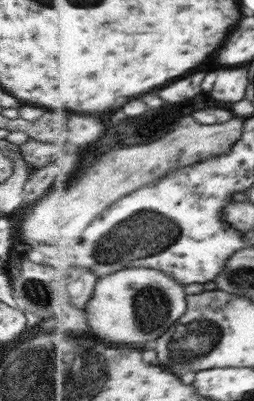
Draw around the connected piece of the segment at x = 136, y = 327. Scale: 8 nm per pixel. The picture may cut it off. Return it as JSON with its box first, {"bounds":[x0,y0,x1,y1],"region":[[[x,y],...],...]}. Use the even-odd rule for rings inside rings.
{"bounds":[84,267,189,347],"region":[[[133,267],[104,276],[95,293],[84,299],[92,331],[100,339],[116,345],[146,347],[150,341],[159,340],[172,325],[187,314],[189,295],[186,284],[174,279],[167,271]]]}

